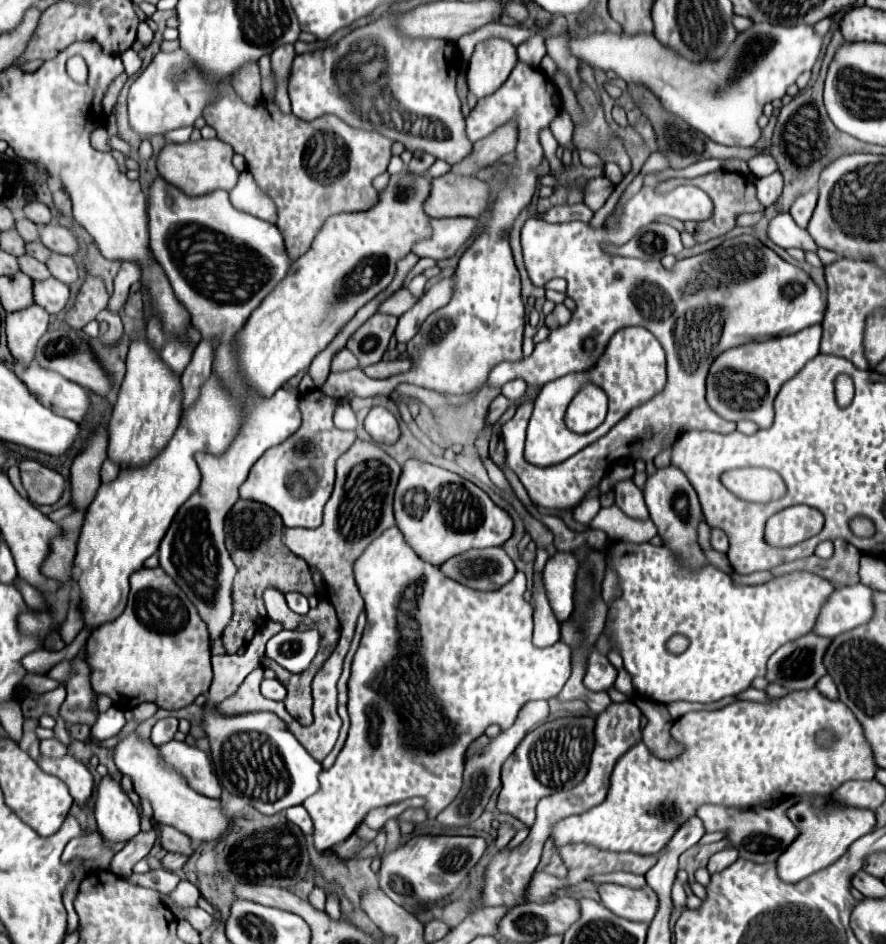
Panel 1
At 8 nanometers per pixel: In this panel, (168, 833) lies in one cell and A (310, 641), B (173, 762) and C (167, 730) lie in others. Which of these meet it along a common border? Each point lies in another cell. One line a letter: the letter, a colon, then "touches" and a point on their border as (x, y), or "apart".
A: apart
B: apart
C: apart

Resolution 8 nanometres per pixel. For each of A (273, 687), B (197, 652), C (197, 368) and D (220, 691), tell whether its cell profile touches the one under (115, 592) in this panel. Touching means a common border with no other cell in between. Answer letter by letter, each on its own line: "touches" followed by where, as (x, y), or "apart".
A: apart
B: touches (125, 604)
C: touches (199, 394)
D: apart

